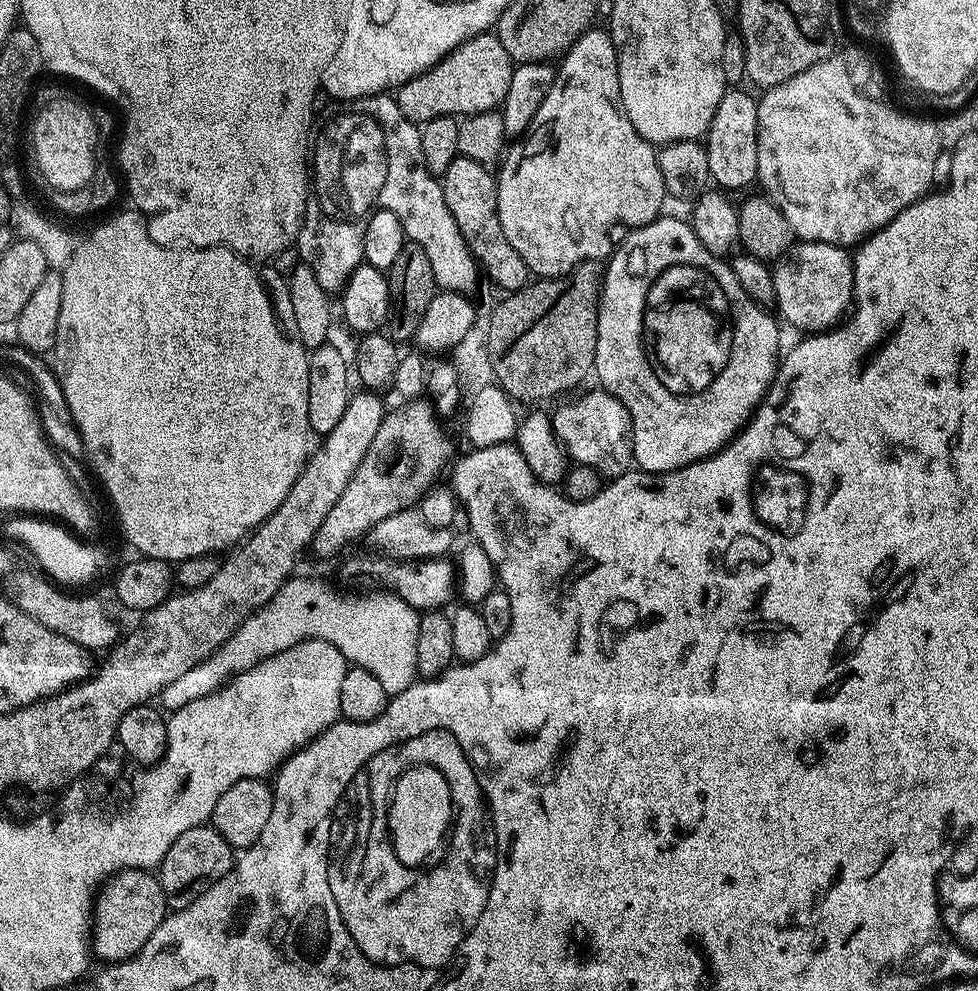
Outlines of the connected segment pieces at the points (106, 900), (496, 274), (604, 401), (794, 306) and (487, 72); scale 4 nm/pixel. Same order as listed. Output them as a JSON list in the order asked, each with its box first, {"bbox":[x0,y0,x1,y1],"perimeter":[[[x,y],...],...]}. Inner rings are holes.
[{"bbox":[90,868,170,962],"perimeter":[[[125,868],[112,874],[103,881],[104,889],[94,900],[94,911],[90,916],[90,948],[104,959],[104,962],[119,962],[128,960],[131,956],[137,956],[146,946],[150,934],[158,930],[158,926],[164,921],[164,917],[169,915],[170,909],[168,901],[164,898],[164,891],[159,879],[151,871],[142,868]]]},{"bbox":[442,154,530,294],"perimeter":[[[459,154],[450,162],[450,170],[442,178],[446,206],[450,206],[450,214],[454,214],[454,222],[458,222],[458,230],[472,251],[477,265],[497,284],[511,294],[528,287],[530,273],[526,262],[518,255],[518,250],[506,242],[506,234],[502,234],[502,222],[498,218],[498,190],[496,176],[485,165],[474,162]]]},{"bbox":[551,390,633,478],"perimeter":[[[603,390],[588,392],[573,404],[566,404],[551,413],[552,430],[560,439],[565,452],[575,463],[594,466],[605,478],[623,476],[633,467],[632,423],[626,406]]]},{"bbox":[772,243,854,334],"perimeter":[[[797,243],[772,268],[775,307],[780,308],[782,320],[784,315],[783,323],[793,324],[800,334],[819,334],[837,327],[854,304],[853,263],[849,249],[836,244]]]},{"bbox":[394,30,513,126],"perimeter":[[[485,30],[465,44],[457,44],[446,58],[435,61],[430,70],[395,89],[394,99],[398,110],[402,110],[404,117],[417,126],[439,116],[477,116],[503,105],[506,90],[510,90],[513,67],[510,54],[506,54],[506,46],[502,46],[491,31]]]}]

